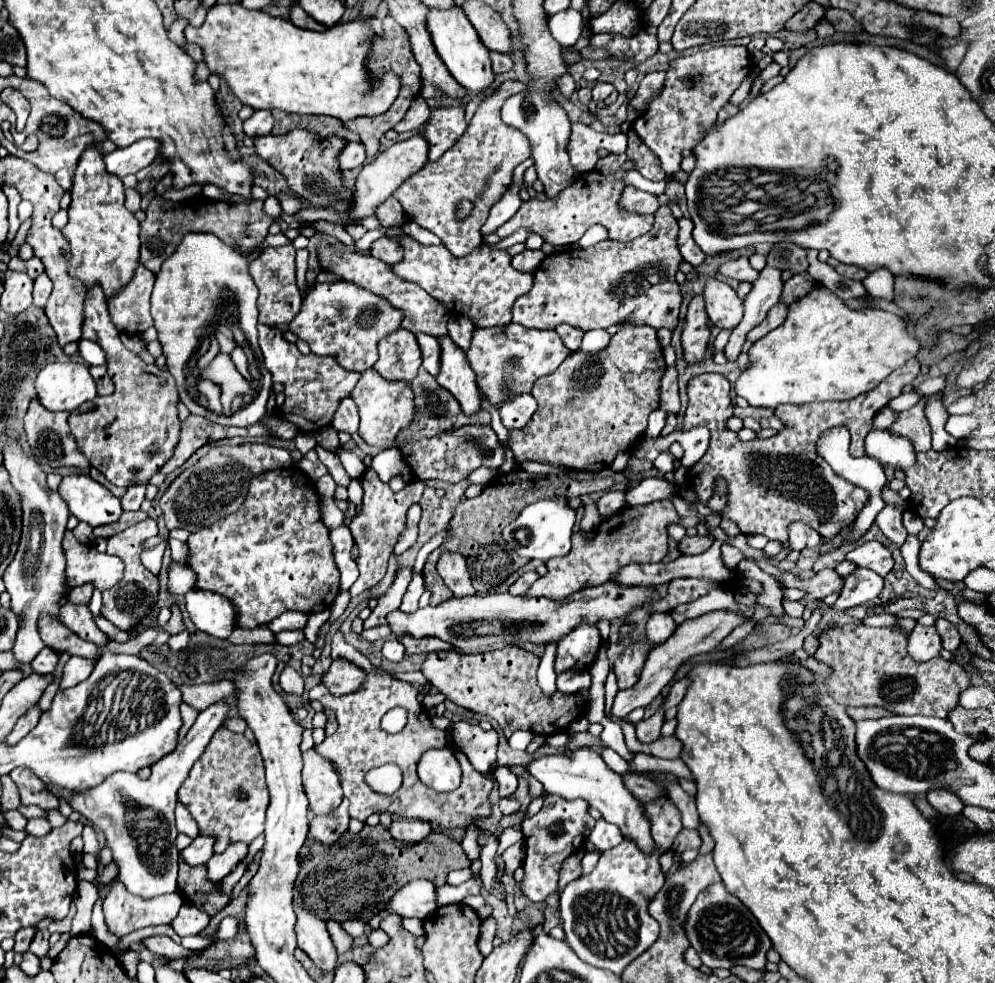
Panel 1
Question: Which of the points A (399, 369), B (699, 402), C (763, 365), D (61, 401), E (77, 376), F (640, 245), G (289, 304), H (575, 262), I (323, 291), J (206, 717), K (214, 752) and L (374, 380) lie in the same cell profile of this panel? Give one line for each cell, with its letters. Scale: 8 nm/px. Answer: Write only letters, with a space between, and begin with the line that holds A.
A
B
C
D E
F H
G
I
J
K
L

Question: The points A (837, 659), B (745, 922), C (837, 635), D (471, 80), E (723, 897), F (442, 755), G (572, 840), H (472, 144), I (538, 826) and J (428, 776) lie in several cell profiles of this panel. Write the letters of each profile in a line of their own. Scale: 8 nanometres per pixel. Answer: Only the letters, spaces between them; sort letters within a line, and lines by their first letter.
A C
B E
D
F J
G I
H

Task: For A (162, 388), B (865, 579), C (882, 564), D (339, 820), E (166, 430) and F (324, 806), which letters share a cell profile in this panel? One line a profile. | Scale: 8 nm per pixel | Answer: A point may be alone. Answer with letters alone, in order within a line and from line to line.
A E
B
C
D
F

